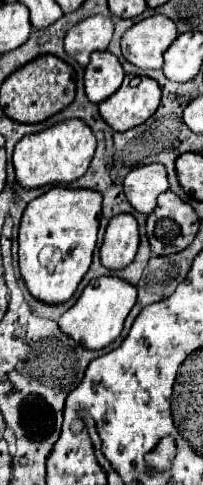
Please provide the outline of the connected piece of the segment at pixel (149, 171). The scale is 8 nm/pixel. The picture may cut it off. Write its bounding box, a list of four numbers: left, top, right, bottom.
[124,164,168,214]

